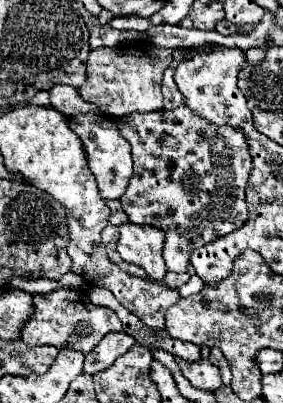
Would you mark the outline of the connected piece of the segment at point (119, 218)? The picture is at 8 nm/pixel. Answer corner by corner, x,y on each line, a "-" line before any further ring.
107,201
109,209
111,209
111,217
109,217
109,223
111,225
123,225
129,221
127,213
121,209
121,203
119,201

